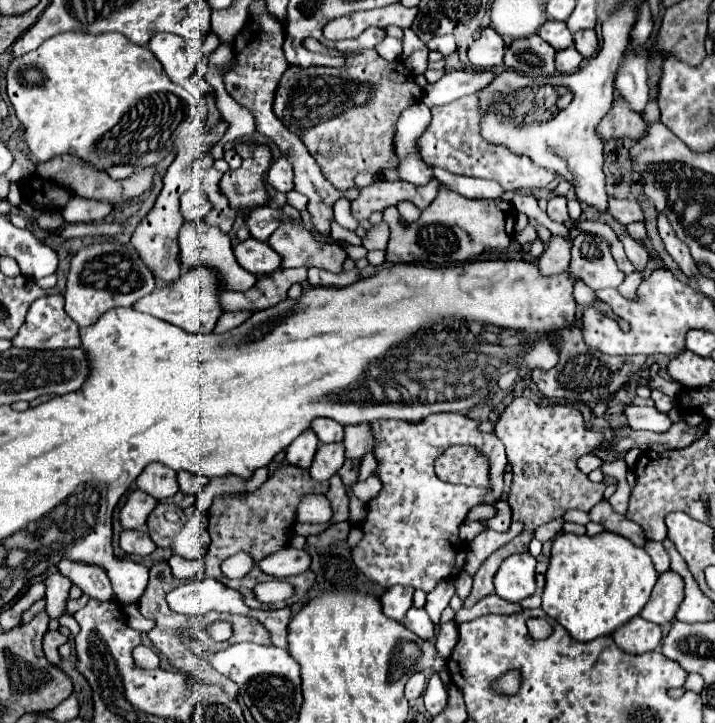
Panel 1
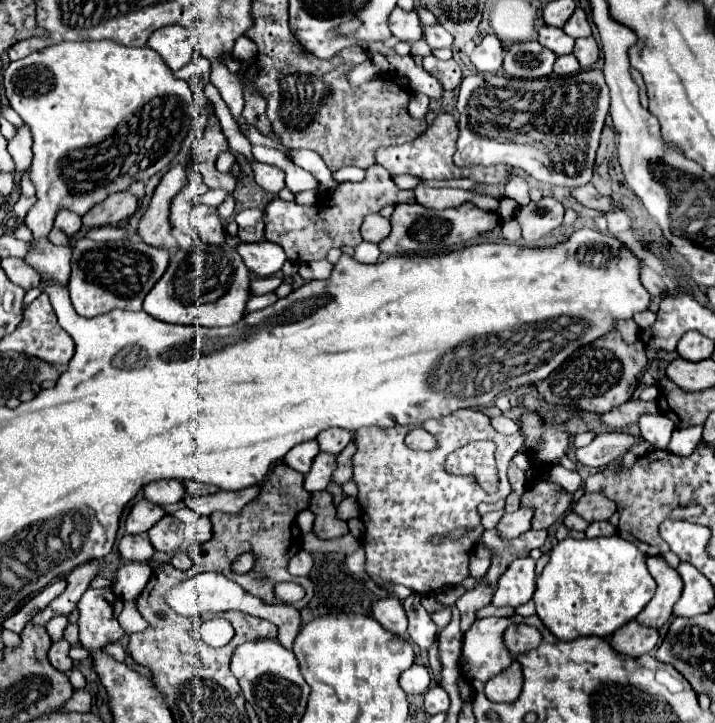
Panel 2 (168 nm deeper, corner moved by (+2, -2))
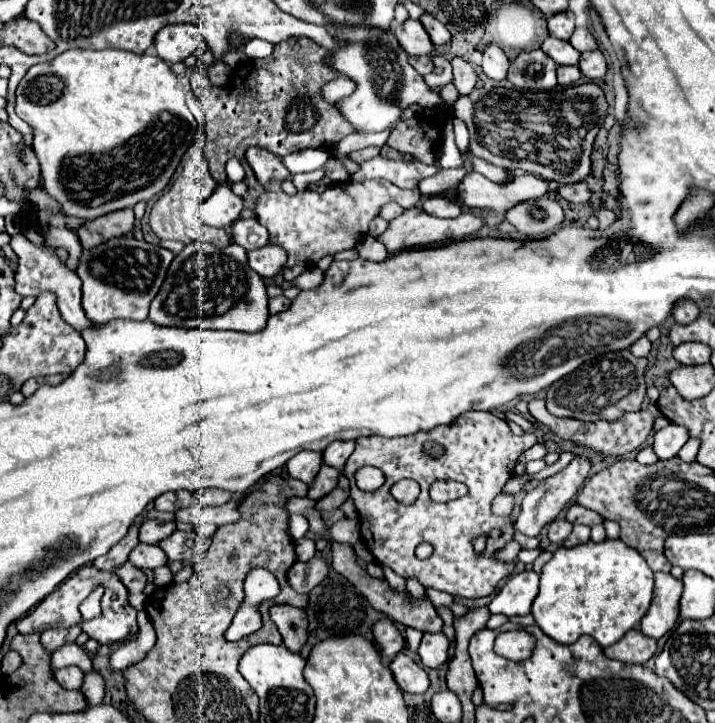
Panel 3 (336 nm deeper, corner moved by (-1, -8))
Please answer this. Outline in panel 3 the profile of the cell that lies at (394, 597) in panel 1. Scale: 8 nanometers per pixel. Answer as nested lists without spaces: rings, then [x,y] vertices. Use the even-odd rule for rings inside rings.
[[[391,618],[377,620],[373,624],[373,636],[375,636],[375,642],[381,646],[383,656],[387,656],[389,660],[395,658],[405,648],[405,638]]]

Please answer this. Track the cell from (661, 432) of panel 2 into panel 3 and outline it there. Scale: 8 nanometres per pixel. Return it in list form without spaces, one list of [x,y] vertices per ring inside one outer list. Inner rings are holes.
[[[669,424],[669,426],[655,432],[653,450],[659,456],[659,460],[669,460],[669,458],[677,456],[677,452],[681,450],[681,446],[687,440],[689,440],[687,428],[679,426],[679,424]]]

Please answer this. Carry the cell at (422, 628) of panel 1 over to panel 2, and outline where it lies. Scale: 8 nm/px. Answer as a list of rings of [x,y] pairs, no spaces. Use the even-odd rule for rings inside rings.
[[[410,594],[406,600],[402,600],[402,606],[408,616],[408,636],[420,650],[428,650],[434,644],[438,626],[432,622],[432,616],[422,608],[418,594]]]

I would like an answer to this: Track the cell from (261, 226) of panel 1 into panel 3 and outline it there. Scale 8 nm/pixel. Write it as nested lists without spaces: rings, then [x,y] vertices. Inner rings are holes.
[[[239,218],[233,224],[233,242],[245,250],[255,250],[269,244],[269,232],[259,224],[257,218]]]

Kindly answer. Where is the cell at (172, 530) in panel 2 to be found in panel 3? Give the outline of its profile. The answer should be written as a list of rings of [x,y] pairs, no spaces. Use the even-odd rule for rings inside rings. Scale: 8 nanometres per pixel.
[[[175,530],[173,536],[167,536],[165,540],[159,542],[159,548],[167,554],[169,562],[173,560],[187,562],[193,556],[193,546],[195,546],[193,532],[181,532],[181,530]]]

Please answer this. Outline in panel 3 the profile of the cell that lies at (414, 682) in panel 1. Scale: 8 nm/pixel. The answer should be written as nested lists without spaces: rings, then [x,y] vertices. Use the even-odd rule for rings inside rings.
[[[407,654],[395,656],[395,660],[391,662],[389,668],[393,670],[395,682],[399,684],[399,688],[403,692],[409,692],[409,694],[423,694],[423,692],[427,692],[427,688],[429,688],[427,672],[417,662],[413,662]]]

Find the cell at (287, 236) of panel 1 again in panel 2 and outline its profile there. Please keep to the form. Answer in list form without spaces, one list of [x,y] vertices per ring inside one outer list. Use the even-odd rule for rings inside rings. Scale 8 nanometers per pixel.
[[[374,164],[366,168],[366,176],[362,182],[340,184],[336,194],[332,194],[332,198],[324,198],[324,206],[322,206],[322,200],[310,206],[300,206],[294,200],[286,202],[276,196],[272,202],[268,202],[264,210],[264,224],[266,224],[264,234],[268,242],[280,244],[284,248],[290,262],[296,262],[296,264],[314,262],[314,260],[326,258],[328,250],[332,248],[358,246],[362,242],[360,224],[364,216],[370,212],[378,212],[386,204],[396,206],[400,202],[414,202],[414,190],[396,188],[388,170]],[[330,200],[332,200],[332,206],[330,206]]]

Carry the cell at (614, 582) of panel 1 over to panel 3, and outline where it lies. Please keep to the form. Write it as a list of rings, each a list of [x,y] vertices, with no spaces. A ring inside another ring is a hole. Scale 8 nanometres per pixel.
[[[605,540],[605,542],[587,542],[573,548],[559,548],[553,558],[541,570],[541,588],[533,602],[531,614],[539,628],[559,644],[573,644],[579,636],[593,636],[603,648],[615,644],[625,632],[637,628],[649,604],[653,600],[653,570],[647,562],[629,548],[621,540]]]

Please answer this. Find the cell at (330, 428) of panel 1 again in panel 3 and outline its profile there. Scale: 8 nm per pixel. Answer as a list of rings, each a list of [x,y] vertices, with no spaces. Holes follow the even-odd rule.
[[[335,440],[323,450],[323,464],[331,464],[333,468],[343,470],[347,458],[355,450],[355,442],[351,440]]]

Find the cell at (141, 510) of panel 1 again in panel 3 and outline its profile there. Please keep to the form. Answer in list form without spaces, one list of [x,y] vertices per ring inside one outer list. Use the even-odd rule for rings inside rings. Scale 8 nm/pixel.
[[[145,520],[139,528],[139,540],[145,544],[159,544],[175,530],[175,522],[161,522],[161,520]]]

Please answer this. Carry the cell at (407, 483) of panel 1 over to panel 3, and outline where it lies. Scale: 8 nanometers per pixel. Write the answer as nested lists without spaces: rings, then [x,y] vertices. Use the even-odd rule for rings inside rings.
[[[467,412],[451,426],[439,426],[431,432],[419,432],[415,436],[359,438],[355,452],[349,456],[349,472],[345,466],[345,474],[351,480],[351,498],[355,500],[361,516],[361,538],[371,550],[375,562],[389,566],[403,578],[417,578],[425,588],[435,588],[465,598],[489,596],[497,588],[499,580],[509,576],[515,566],[513,562],[501,564],[493,558],[495,550],[503,548],[511,540],[513,526],[509,516],[497,518],[491,514],[491,500],[511,478],[517,458],[533,444],[537,444],[537,436],[533,432],[523,432],[517,436],[511,432],[507,422],[497,418],[493,412]],[[427,440],[435,440],[445,446],[445,454],[439,460],[423,454],[423,442]],[[367,464],[385,474],[385,484],[375,492],[363,492],[355,484],[355,472]],[[401,478],[413,478],[421,486],[419,498],[409,506],[393,500],[389,492],[391,486]],[[443,478],[463,482],[469,492],[463,498],[445,504],[433,502],[429,496],[429,486]],[[489,530],[499,530],[501,536],[487,538],[485,552],[475,554],[471,538]],[[421,542],[429,542],[435,548],[433,556],[427,560],[419,560],[415,556],[415,548]]]

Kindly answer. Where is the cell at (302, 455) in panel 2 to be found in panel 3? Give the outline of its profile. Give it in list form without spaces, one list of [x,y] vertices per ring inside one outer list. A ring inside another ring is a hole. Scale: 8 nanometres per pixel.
[[[299,452],[299,456],[293,456],[287,462],[287,470],[291,478],[297,478],[301,482],[311,484],[321,468],[321,454],[319,452]]]

